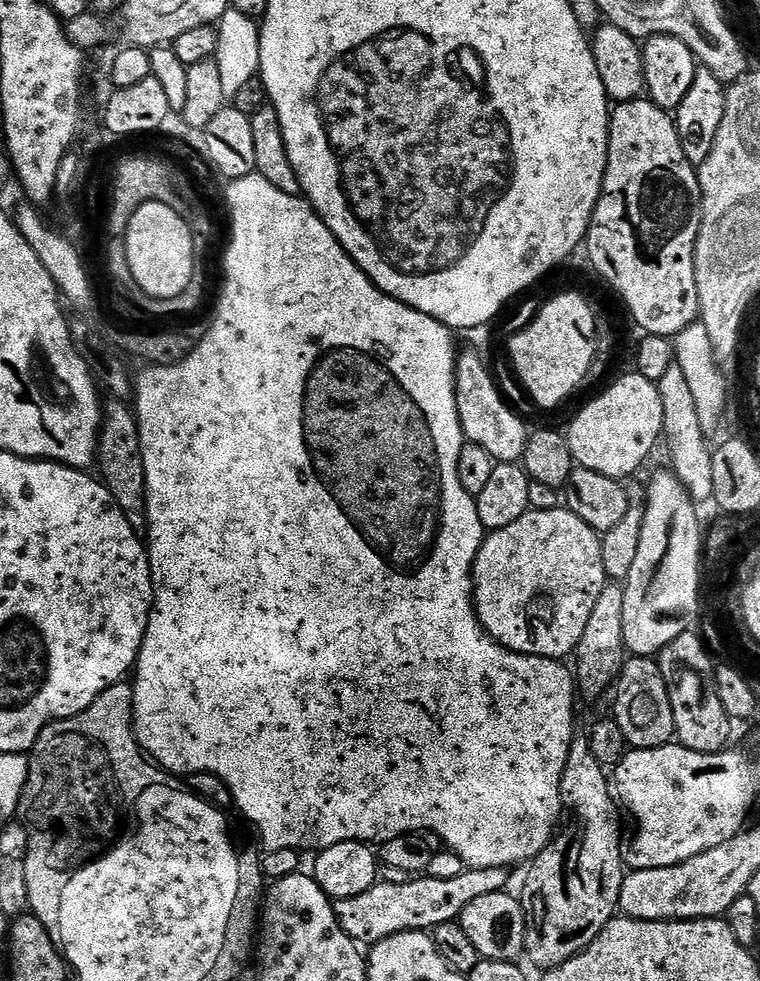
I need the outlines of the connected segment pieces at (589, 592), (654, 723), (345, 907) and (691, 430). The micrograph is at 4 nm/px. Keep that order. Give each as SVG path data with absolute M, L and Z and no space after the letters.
M564 506L537 512L529 510L526 514L522 514L522 518L518 518L518 522L510 522L510 526L502 526L502 530L497 532L488 532L472 564L472 603L476 605L476 616L485 632L503 648L508 648L512 652L521 652L524 656L541 656L547 660L559 661L563 661L564 656L571 657L576 651L578 642L582 642L582 634L586 631L590 614L598 602L598 594L602 594L605 584L609 583L606 570L602 566L601 539L601 533L595 532L590 525L582 522L582 518L578 518L578 514L568 511Z
M629 655L616 678L615 692L616 712L614 712L614 718L618 722L618 726L622 726L622 734L626 734L626 742L629 746L633 749L661 748L664 744L673 743L676 734L674 706L670 706L670 690L666 686L666 678L662 678L660 665L653 657Z
M470 868L458 878L434 878L425 875L401 884L377 883L358 898L342 898L335 901L336 921L357 945L371 946L403 932L423 932L439 926L442 922L459 921L462 910L474 898L482 894L503 892L509 887L509 873L503 868Z
M675 362L667 368L666 373L657 381L659 397L662 398L663 408L663 437L670 448L670 465L674 476L678 477L684 488L691 494L693 503L709 503L713 494L712 450L706 446L706 433L698 422L696 404L684 378L682 368Z

